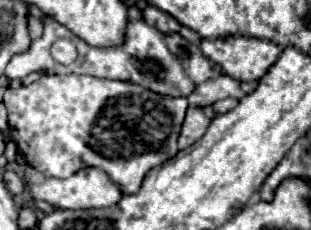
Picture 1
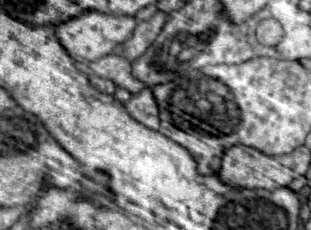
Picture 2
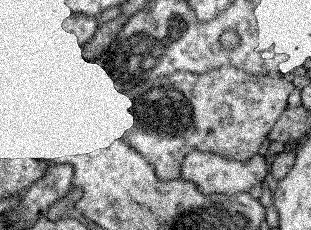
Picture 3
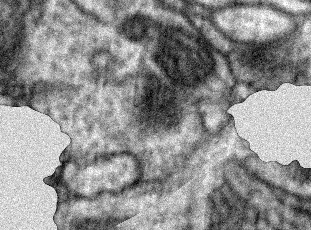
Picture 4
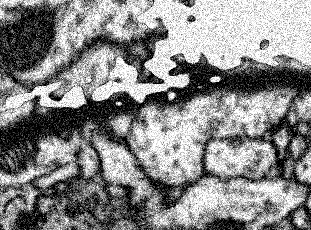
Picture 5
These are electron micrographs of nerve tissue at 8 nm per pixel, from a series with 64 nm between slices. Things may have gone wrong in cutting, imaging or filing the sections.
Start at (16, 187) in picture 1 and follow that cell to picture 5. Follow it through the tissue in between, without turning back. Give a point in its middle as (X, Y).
(298, 146)

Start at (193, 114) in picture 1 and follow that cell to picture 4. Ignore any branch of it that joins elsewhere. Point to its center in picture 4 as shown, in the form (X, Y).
(215, 114)

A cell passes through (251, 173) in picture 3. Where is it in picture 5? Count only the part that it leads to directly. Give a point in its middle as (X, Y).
(226, 159)

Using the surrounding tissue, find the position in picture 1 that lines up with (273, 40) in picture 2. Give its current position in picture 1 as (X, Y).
(60, 61)

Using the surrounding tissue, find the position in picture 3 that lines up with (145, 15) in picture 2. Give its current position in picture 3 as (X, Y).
(106, 18)

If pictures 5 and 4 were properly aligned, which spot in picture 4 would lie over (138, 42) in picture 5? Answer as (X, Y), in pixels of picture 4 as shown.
(191, 4)

